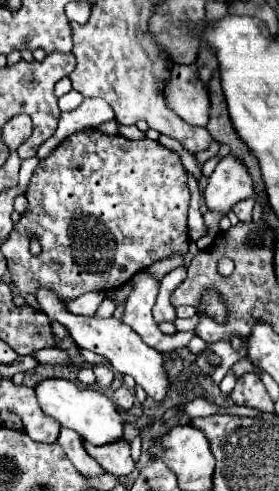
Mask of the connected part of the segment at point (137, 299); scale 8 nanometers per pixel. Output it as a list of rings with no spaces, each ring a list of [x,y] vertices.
[[[143,269],[129,283],[131,283],[131,295],[125,301],[123,321],[131,329],[135,329],[147,345],[151,345],[153,349],[157,349],[161,353],[187,347],[189,339],[196,336],[195,330],[166,335],[159,331],[159,327],[151,315],[151,307],[155,303],[155,297],[157,297],[159,285],[161,285],[159,279],[155,279],[153,273]]]

